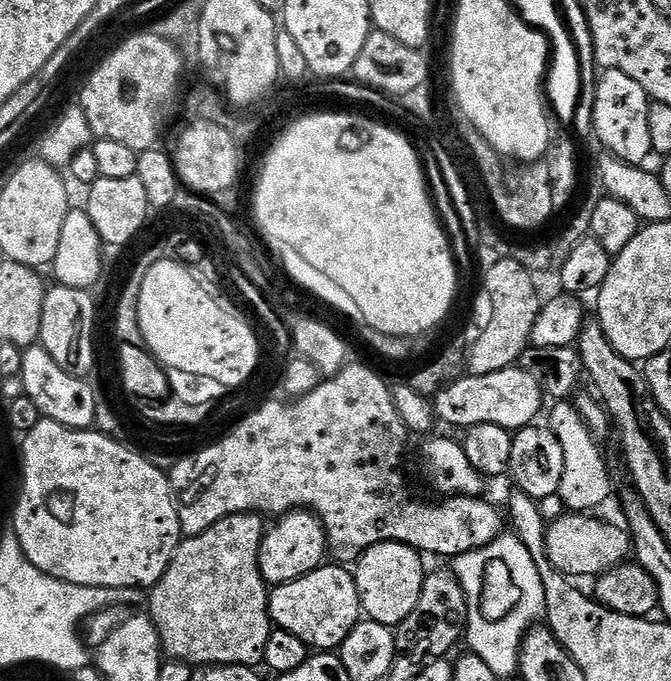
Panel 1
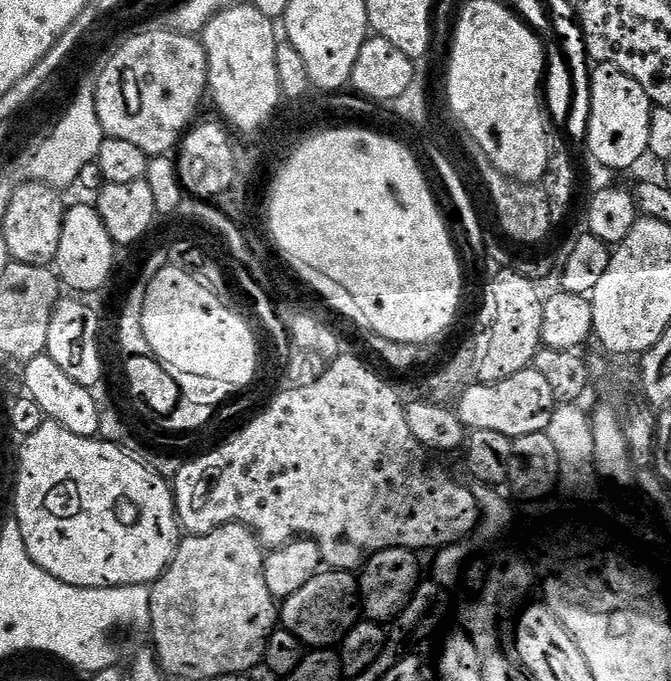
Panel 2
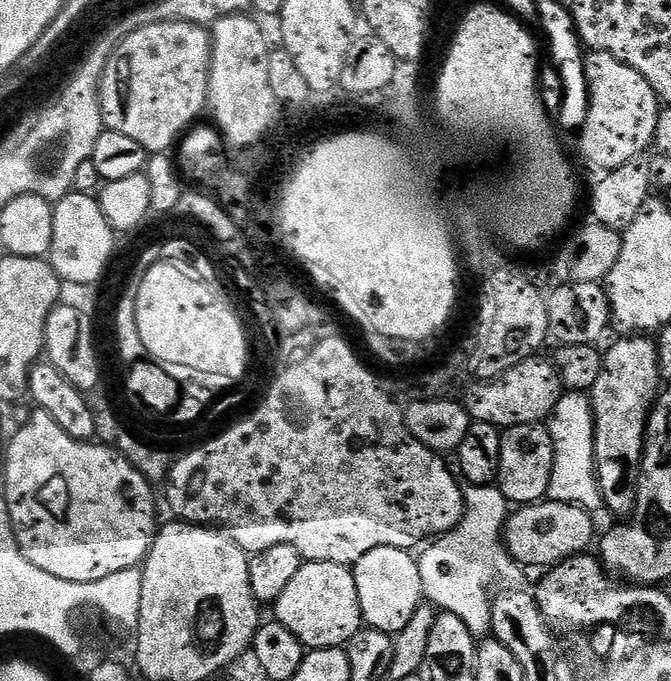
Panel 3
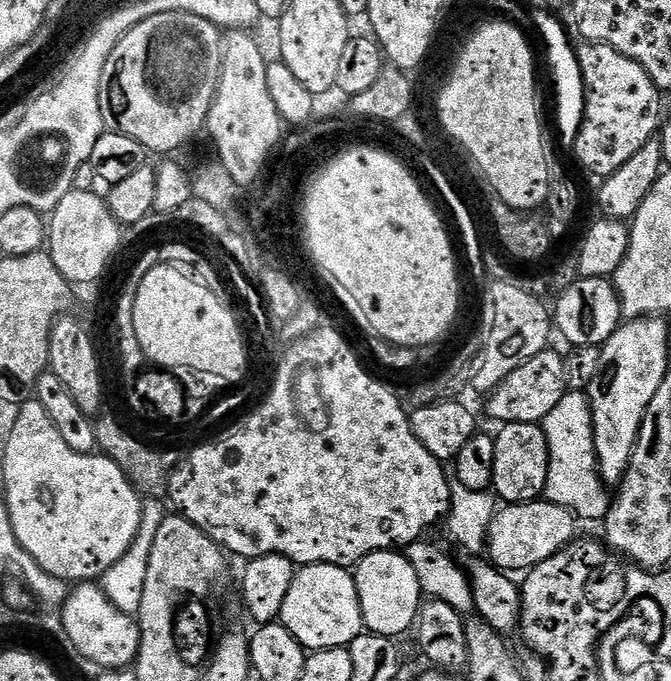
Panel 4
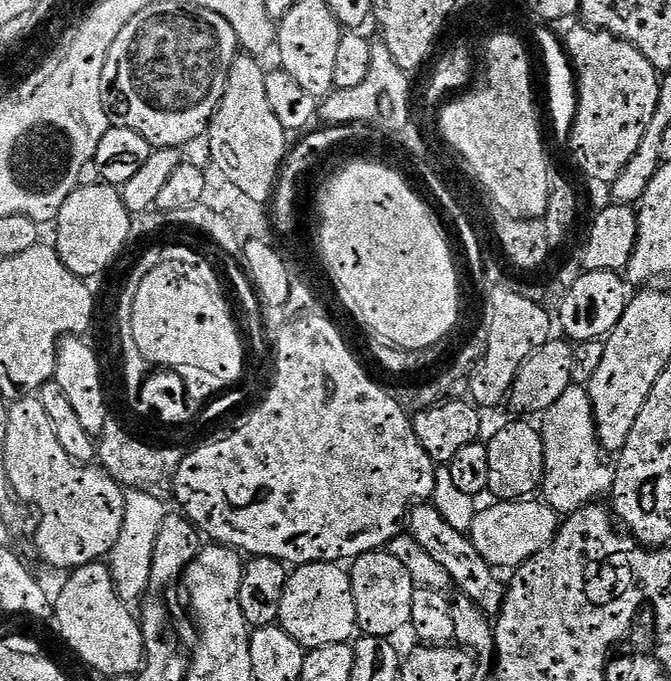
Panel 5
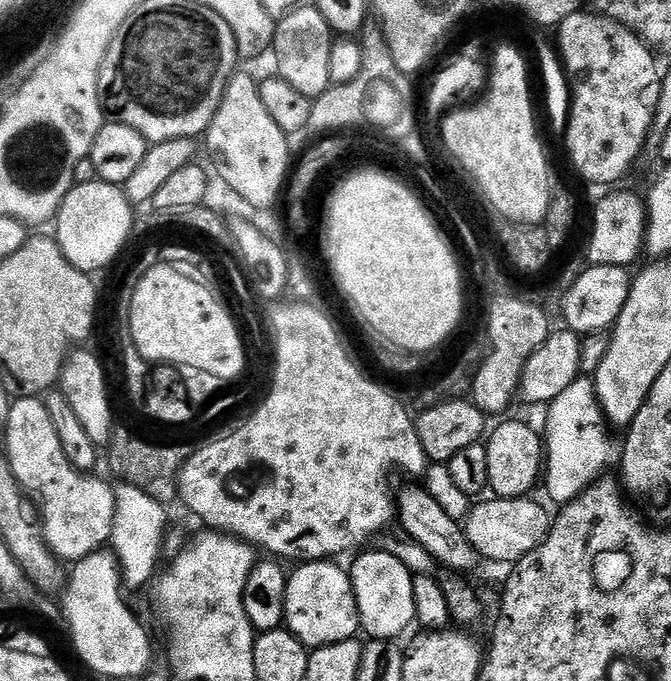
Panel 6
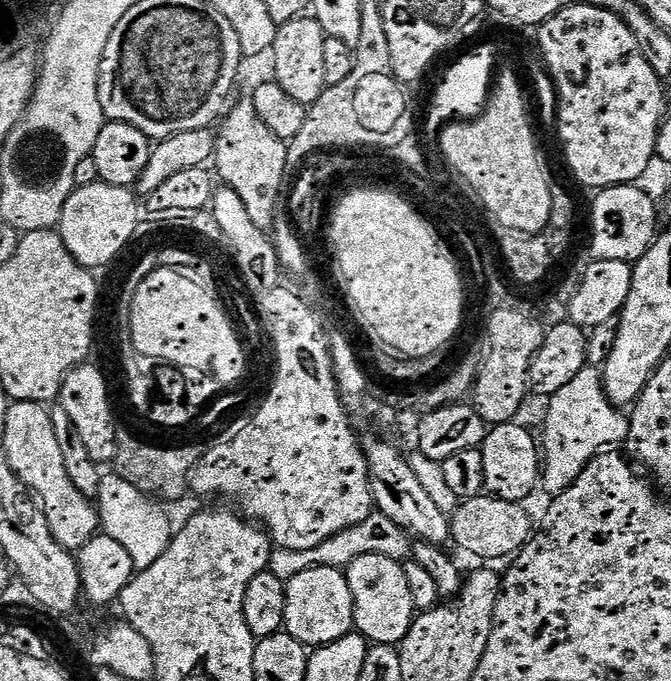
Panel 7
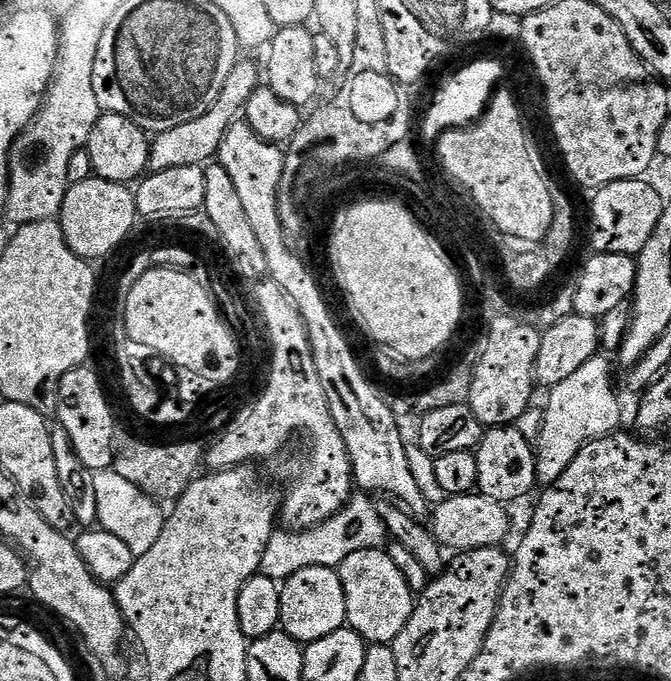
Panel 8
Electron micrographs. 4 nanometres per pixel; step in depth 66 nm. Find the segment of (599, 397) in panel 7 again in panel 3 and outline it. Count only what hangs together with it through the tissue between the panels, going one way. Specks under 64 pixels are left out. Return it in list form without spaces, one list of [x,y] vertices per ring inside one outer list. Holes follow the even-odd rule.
[[[565,391],[546,427],[554,442],[554,470],[550,474],[547,499],[576,504],[590,514],[601,511],[604,508],[604,500],[600,496],[600,487],[596,481],[594,458],[596,423],[592,417],[591,399],[582,392]]]

